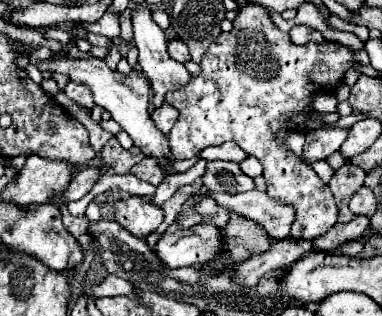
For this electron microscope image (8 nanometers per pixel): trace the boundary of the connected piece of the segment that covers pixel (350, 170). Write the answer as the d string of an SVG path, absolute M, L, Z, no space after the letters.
M346 162L342 168L338 168L334 172L334 176L330 178L328 186L336 198L338 222L350 222L354 218L354 214L348 208L348 202L350 202L352 194L364 184L364 178L366 178L366 172L362 168L356 168L350 162Z

